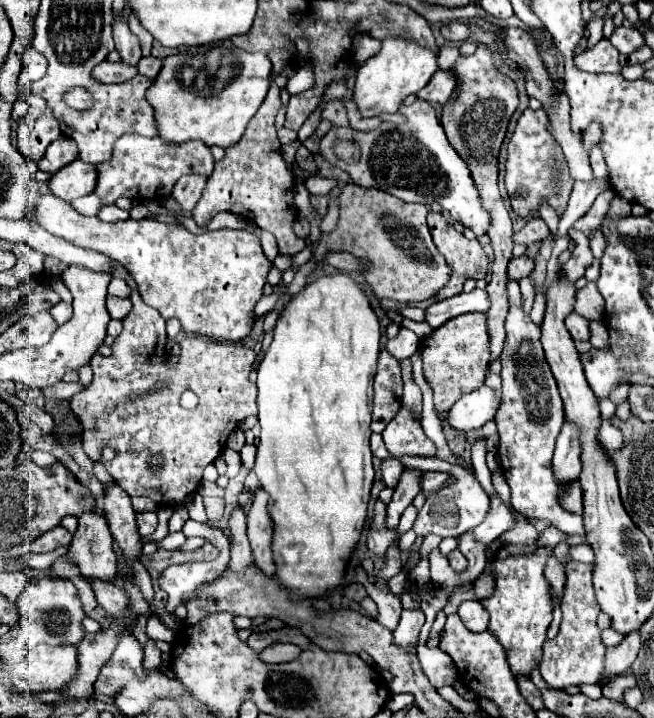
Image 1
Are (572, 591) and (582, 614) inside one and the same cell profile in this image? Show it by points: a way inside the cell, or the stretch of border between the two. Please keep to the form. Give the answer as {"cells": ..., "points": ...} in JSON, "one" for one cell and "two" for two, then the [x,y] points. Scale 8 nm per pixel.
{"cells":"one","points":[[575,603]]}

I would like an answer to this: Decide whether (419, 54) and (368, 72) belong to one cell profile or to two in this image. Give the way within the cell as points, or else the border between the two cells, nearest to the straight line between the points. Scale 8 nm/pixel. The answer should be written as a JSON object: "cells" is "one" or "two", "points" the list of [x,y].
{"cells":"one","points":[[400,73]]}

